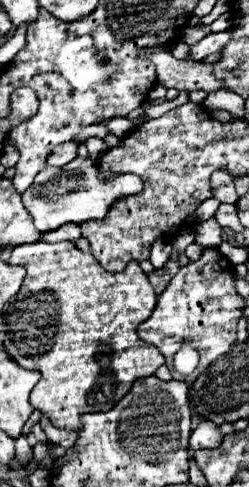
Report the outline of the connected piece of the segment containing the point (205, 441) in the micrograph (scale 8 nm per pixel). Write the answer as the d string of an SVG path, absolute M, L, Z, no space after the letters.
M203 420L193 432L191 432L191 440L189 440L189 448L191 450L199 450L199 448L217 448L223 440L223 434L219 430L217 424L211 424L211 420Z

